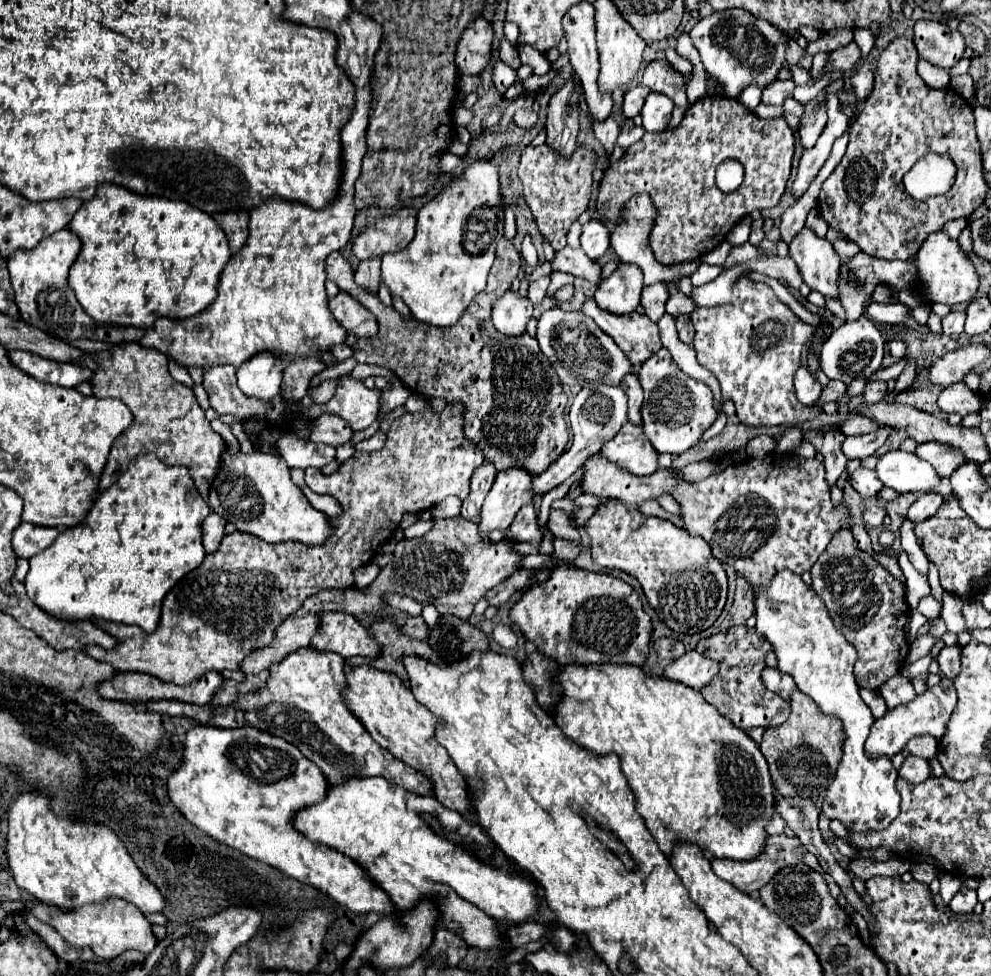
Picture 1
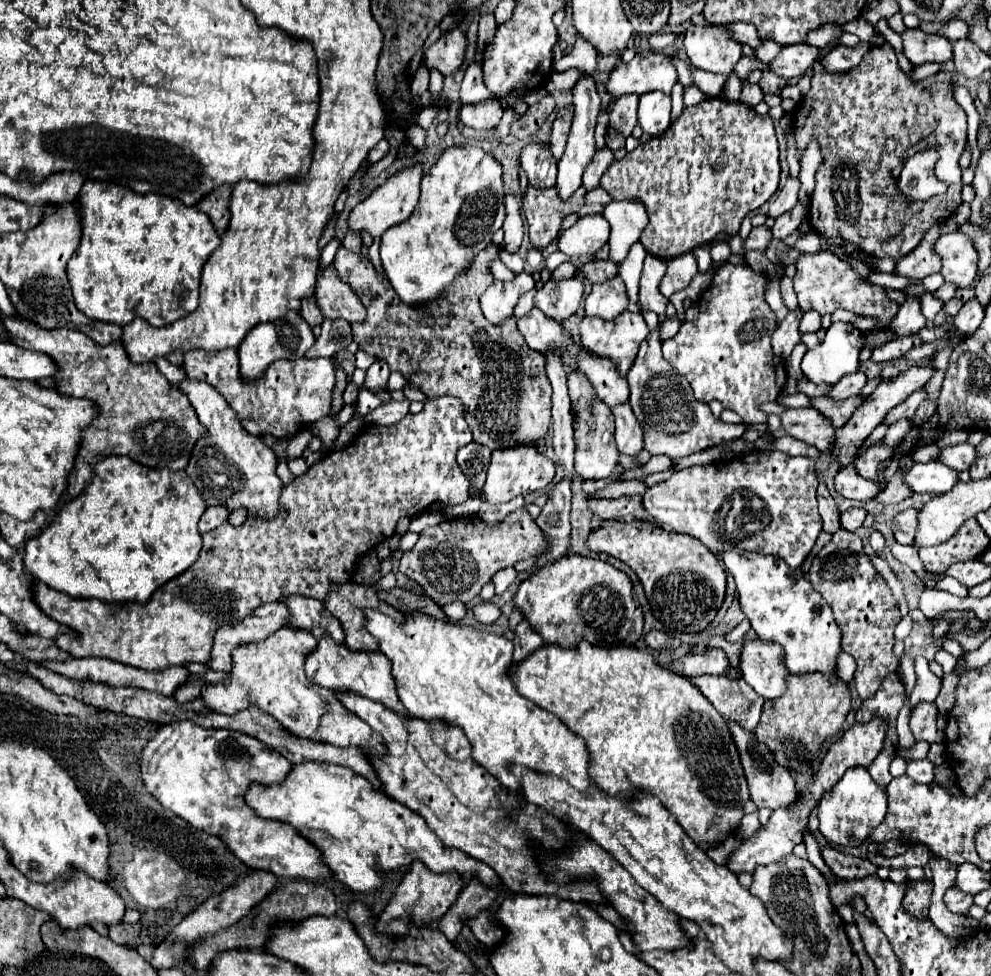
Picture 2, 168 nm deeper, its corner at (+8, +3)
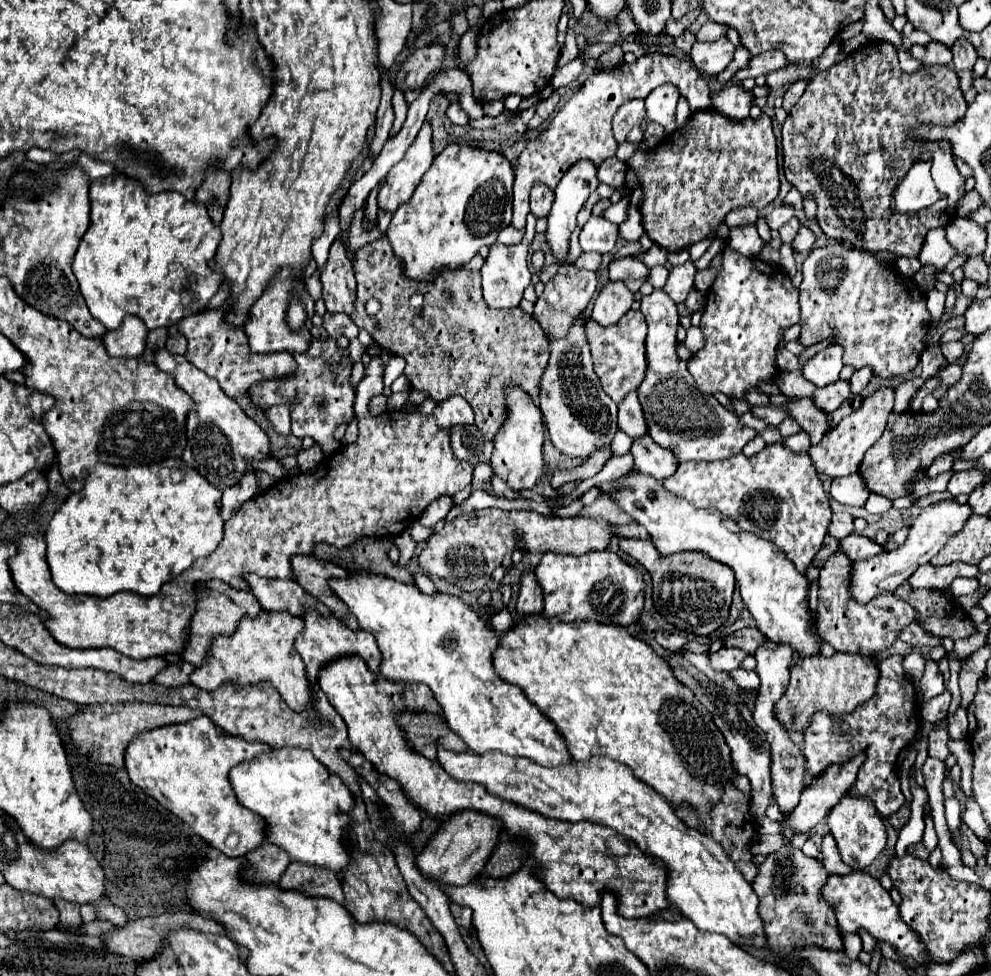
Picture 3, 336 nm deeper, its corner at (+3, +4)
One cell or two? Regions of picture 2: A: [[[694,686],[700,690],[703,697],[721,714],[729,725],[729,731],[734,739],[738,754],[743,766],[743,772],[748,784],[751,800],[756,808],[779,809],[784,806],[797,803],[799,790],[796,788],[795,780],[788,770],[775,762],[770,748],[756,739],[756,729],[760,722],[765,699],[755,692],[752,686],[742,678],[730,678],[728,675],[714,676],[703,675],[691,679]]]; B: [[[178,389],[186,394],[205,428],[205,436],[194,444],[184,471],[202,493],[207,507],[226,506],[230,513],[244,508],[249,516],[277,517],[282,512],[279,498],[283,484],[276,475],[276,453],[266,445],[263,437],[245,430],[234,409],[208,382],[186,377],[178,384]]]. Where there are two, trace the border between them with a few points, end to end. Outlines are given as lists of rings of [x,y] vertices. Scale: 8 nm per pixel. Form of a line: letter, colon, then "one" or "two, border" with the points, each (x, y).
A: two, border (727, 721), (735, 721), (745, 729), (752, 731)
B: one

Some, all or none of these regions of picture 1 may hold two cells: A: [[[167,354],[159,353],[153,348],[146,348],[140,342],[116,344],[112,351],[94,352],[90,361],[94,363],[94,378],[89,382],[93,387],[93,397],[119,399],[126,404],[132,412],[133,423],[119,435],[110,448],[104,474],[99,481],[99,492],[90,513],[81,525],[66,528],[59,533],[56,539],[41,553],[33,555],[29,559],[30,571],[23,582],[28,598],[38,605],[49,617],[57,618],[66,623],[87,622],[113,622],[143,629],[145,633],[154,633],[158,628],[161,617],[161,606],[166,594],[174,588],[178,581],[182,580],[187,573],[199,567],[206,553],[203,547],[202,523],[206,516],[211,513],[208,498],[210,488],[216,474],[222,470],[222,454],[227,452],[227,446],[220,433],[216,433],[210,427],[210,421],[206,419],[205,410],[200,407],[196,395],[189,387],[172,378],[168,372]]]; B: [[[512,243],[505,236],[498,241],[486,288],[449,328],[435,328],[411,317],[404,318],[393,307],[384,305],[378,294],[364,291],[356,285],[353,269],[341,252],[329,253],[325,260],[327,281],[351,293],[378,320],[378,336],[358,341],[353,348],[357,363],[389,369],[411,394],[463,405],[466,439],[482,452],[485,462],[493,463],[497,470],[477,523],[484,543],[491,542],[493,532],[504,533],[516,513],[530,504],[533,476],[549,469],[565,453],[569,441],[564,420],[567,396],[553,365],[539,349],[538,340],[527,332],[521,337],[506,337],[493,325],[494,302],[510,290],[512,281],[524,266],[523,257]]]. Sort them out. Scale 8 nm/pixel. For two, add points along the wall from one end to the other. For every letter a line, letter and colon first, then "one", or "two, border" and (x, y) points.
A: two, border (100, 493), (138, 455), (150, 452), (165, 464), (185, 466), (197, 490), (207, 500)
B: two, border (497, 472), (507, 468), (523, 468), (532, 476)

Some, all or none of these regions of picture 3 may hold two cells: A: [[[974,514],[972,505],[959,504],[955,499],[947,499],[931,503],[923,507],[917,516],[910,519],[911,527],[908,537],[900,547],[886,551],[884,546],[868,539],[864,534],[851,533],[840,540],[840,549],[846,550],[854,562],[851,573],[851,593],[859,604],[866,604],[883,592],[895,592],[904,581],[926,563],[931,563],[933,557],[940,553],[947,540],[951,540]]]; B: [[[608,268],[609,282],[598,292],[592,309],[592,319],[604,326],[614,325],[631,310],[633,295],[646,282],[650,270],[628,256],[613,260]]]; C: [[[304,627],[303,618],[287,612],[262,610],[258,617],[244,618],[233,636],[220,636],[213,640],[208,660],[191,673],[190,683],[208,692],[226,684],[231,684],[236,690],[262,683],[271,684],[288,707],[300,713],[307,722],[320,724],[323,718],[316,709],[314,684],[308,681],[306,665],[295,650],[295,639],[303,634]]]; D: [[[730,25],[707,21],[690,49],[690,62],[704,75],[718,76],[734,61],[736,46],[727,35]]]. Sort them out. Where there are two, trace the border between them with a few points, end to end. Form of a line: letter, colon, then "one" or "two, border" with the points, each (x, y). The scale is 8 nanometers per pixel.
A: two, border (886, 551), (873, 555), (870, 558), (853, 561)
B: two, border (609, 280), (620, 280), (634, 293)
C: one
D: two, border (725, 36), (720, 36), (710, 41), (697, 40)

